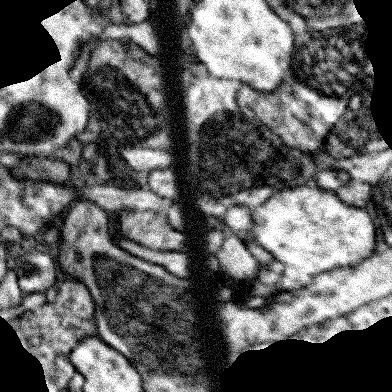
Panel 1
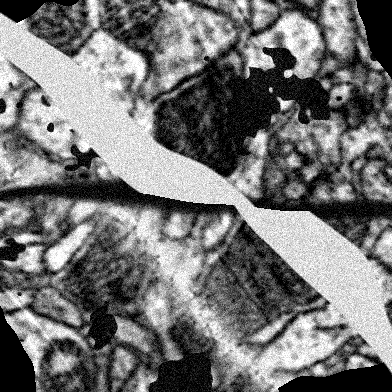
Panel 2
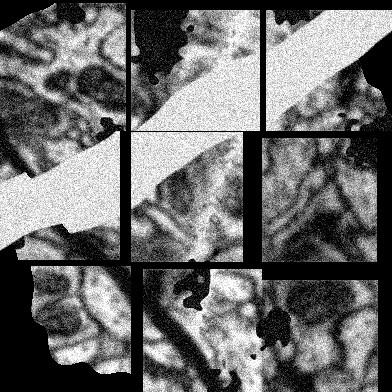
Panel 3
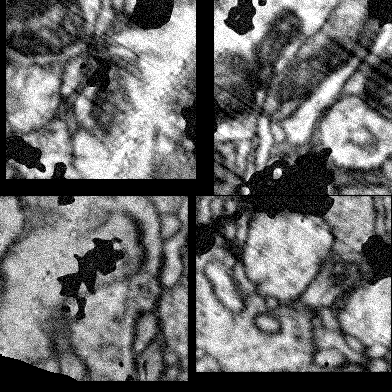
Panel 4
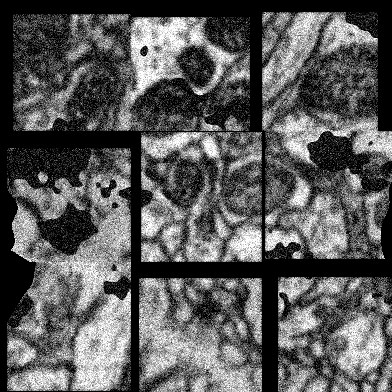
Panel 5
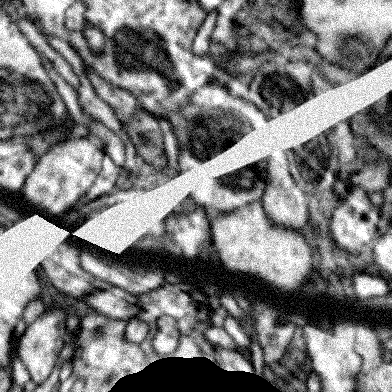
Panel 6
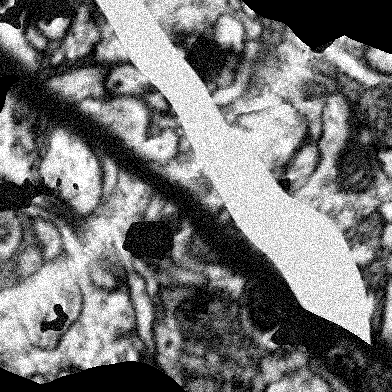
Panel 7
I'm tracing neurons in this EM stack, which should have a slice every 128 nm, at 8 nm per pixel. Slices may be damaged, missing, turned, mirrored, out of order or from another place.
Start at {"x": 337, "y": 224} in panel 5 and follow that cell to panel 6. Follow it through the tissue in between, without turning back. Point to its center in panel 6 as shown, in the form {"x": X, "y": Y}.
{"x": 59, "y": 257}

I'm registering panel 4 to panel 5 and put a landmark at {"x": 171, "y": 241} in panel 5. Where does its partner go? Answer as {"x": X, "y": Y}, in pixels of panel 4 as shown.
{"x": 156, "y": 211}

